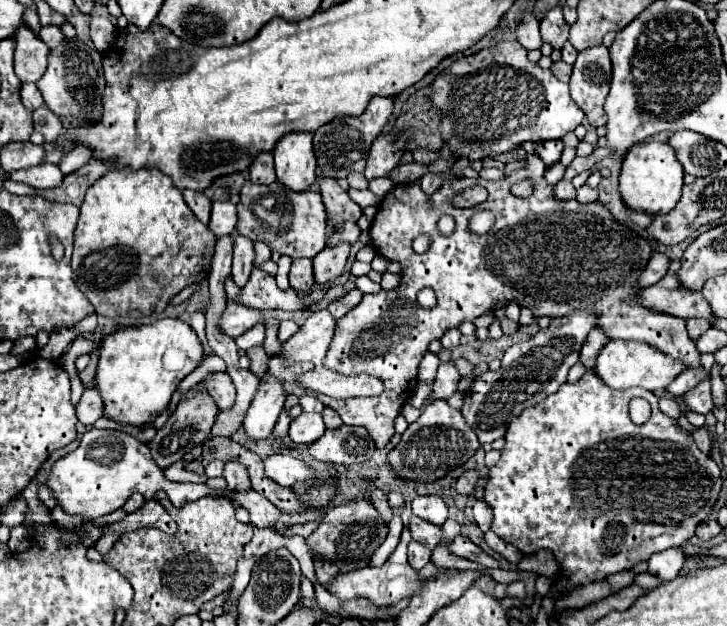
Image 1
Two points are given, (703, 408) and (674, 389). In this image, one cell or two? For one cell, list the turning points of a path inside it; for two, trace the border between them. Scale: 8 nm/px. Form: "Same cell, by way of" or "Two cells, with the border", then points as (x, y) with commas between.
Two cells, with the border (683, 397), (684, 394), (686, 394), (686, 392), (689, 392), (690, 390), (692, 390), (692, 388), (695, 388), (704, 378), (707, 378), (710, 375)

